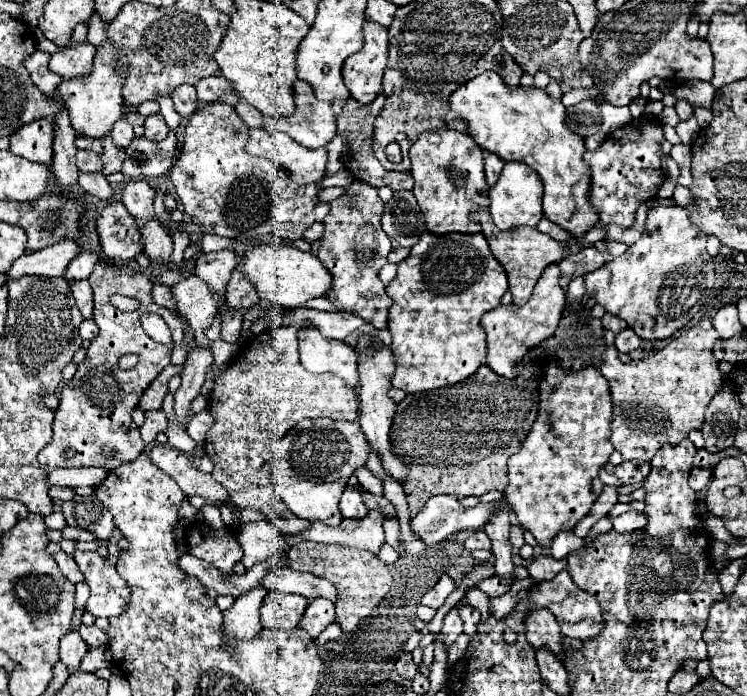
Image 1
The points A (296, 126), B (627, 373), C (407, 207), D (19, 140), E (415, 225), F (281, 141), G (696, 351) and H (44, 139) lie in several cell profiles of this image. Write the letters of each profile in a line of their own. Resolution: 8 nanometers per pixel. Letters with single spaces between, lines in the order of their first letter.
A
B G
C E
D H
F

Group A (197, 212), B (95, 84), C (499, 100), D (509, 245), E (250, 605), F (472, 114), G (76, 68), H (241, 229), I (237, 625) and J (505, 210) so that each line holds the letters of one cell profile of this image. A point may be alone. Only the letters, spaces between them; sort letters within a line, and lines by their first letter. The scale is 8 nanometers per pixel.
A H
B
C F
D
E I
G
J

